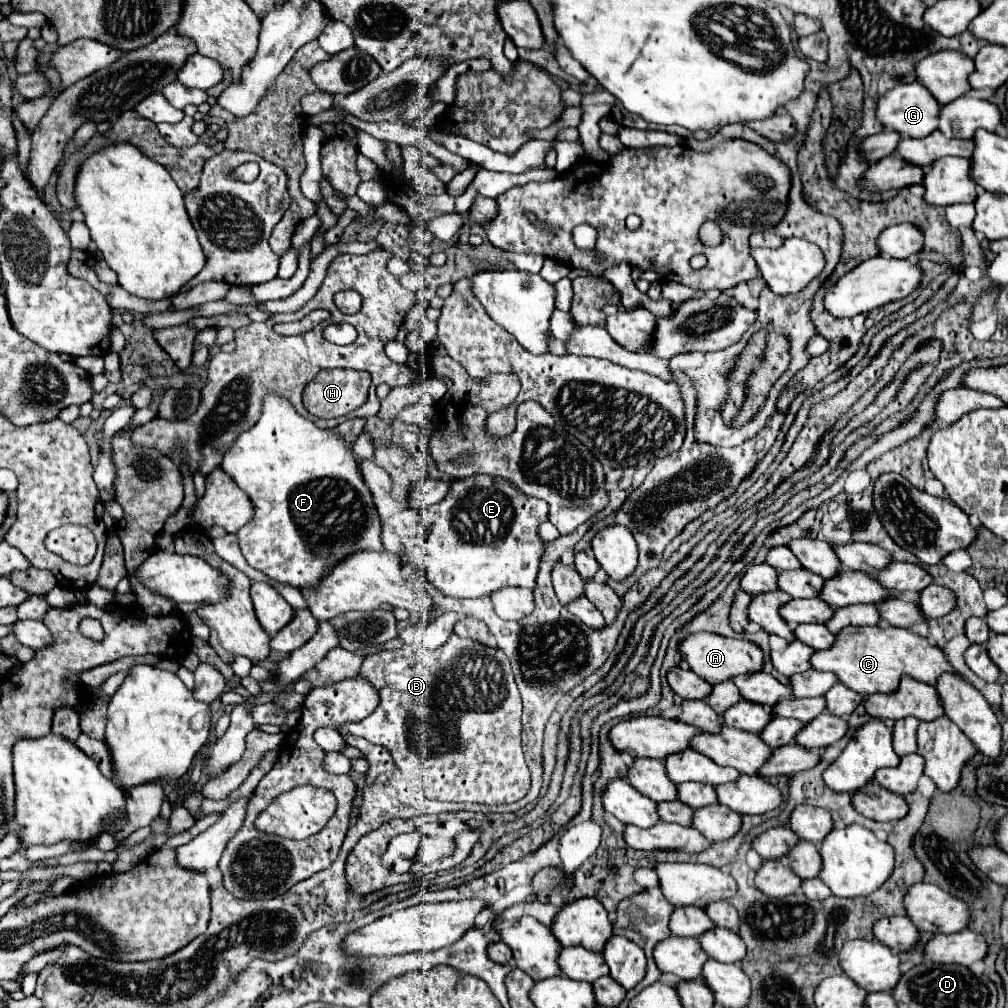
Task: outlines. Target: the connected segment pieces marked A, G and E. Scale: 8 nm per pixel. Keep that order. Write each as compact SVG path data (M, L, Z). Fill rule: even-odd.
M699 632L699 634L689 634L681 640L679 644L679 654L683 662L703 680L709 684L731 680L735 674L751 674L759 672L763 664L763 652L757 644L747 642L747 640L735 640L735 638L725 638L719 634L711 632Z
M919 82L901 84L887 90L883 96L879 96L875 108L877 120L883 124L883 128L895 130L901 136L909 136L909 138L925 138L927 134L937 130L937 112L939 112L939 102L935 102L929 90Z
M465 476L451 482L447 498L443 502L421 510L403 510L395 516L403 520L397 524L403 546L403 572L423 572L425 580L431 582L445 596L457 598L479 598L503 586L535 586L535 574L543 552L543 540L537 536L537 526L547 520L547 502L525 496L515 484L495 476Z

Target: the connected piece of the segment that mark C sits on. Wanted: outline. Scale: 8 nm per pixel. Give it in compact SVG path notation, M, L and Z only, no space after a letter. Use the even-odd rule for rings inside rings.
M845 626L835 634L835 642L827 650L815 650L811 656L811 668L821 672L833 672L841 684L861 696L875 692L891 692L899 686L901 674L909 674L921 682L935 684L943 672L955 672L943 658L937 646L931 646L927 638L915 636L905 628L893 626Z

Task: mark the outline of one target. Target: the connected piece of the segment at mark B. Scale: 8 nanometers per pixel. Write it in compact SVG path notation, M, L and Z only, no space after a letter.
M455 632L449 636L449 640L439 646L437 650L427 650L425 654L417 654L417 652L399 652L399 650L385 650L385 652L377 652L373 656L367 656L363 666L361 666L361 674L375 684L375 688L379 688L381 694L381 704L379 708L369 714L367 718L359 720L359 722L351 722L347 726L339 726L339 732L347 732L347 734L355 734L361 736L373 744L385 746L395 764L401 770L401 778L393 784L395 786L395 796L397 800L401 800L401 806L409 806L409 808L425 808L427 800L435 800L435 802L444 802L439 800L453 800L455 804L474 804L465 802L479 802L479 804L509 804L509 802L517 802L519 798L523 798L529 790L529 768L523 760L523 752L521 752L521 696L519 696L519 688L515 684L513 678L513 670L511 670L511 662L509 658L503 654L501 648L495 646L487 646L483 642L477 642L473 638L461 638Z

